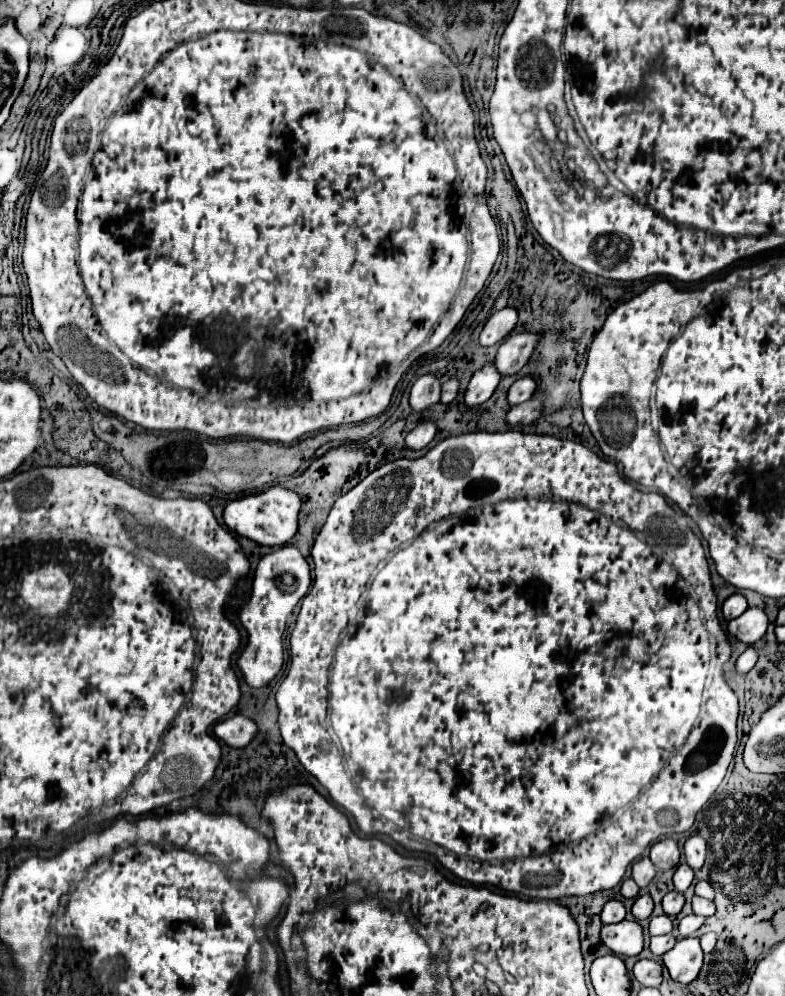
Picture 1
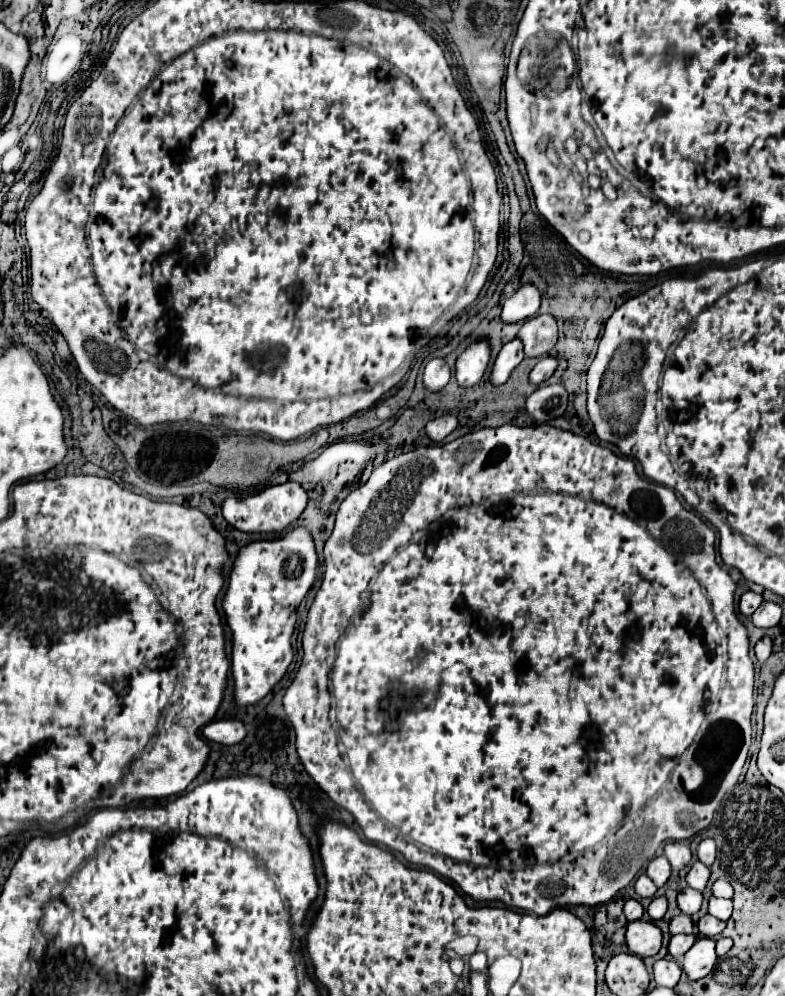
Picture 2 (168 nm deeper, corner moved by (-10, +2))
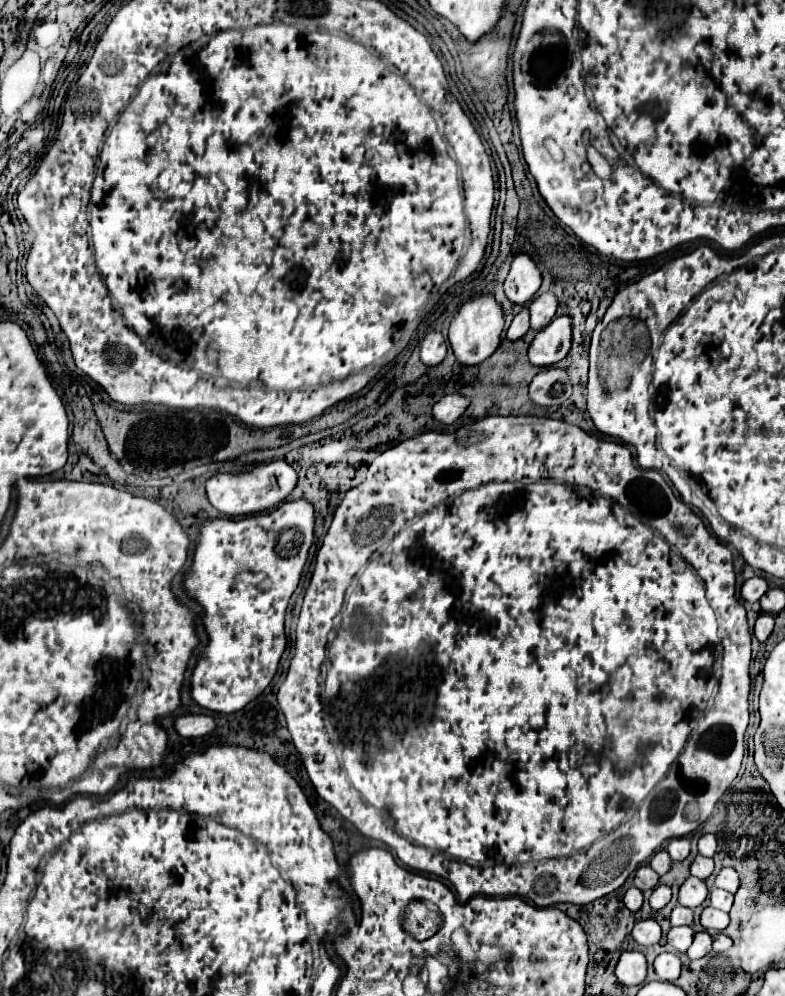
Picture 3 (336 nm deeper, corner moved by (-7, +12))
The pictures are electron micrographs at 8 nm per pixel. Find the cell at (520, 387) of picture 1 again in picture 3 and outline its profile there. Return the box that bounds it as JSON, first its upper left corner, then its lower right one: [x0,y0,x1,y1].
[529,316,571,366]

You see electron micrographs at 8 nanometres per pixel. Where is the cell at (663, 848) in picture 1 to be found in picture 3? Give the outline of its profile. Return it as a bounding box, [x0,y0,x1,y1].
[667,838,691,862]

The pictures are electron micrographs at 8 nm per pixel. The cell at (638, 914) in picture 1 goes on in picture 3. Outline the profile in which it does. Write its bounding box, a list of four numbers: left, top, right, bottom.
[649,886,671,910]

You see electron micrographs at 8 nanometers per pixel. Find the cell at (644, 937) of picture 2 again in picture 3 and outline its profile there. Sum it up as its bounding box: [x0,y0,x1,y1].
[633,918,661,946]

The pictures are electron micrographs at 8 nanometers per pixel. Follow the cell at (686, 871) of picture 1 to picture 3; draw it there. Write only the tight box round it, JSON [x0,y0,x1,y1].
[691,854,713,880]

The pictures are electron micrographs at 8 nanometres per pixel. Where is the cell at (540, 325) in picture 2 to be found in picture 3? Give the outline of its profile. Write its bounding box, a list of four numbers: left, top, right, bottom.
[529,292,557,330]

